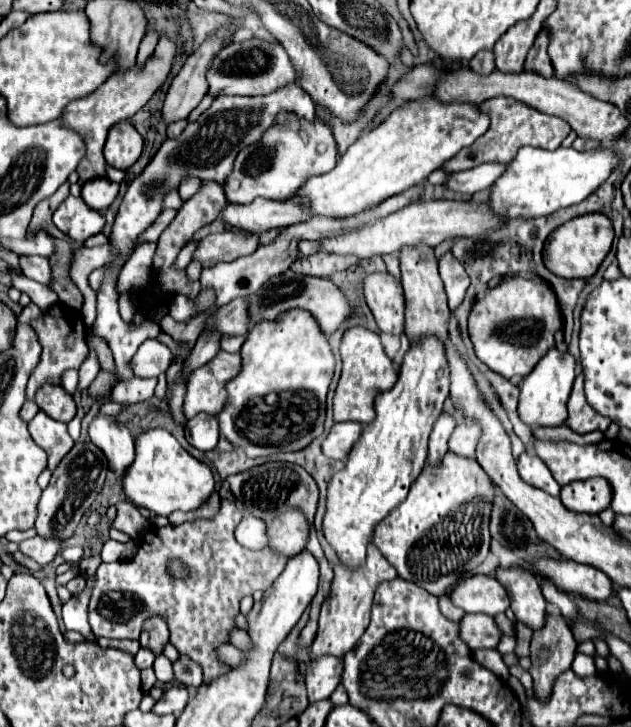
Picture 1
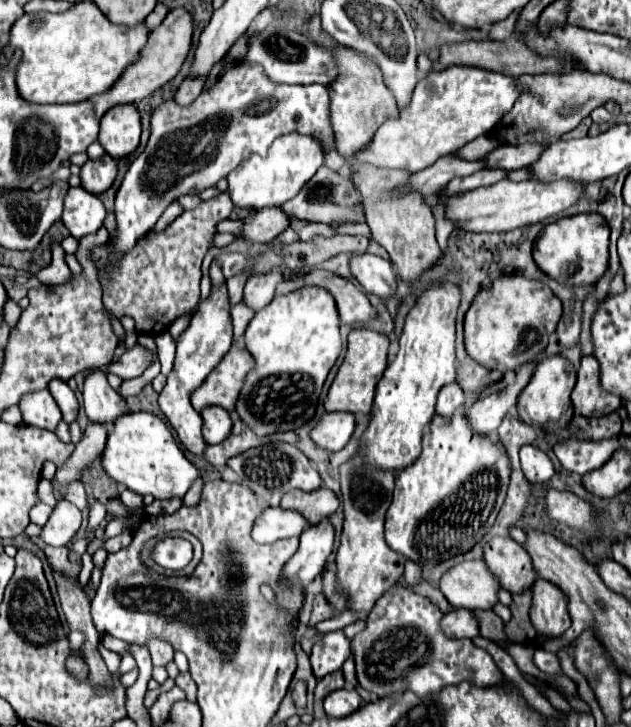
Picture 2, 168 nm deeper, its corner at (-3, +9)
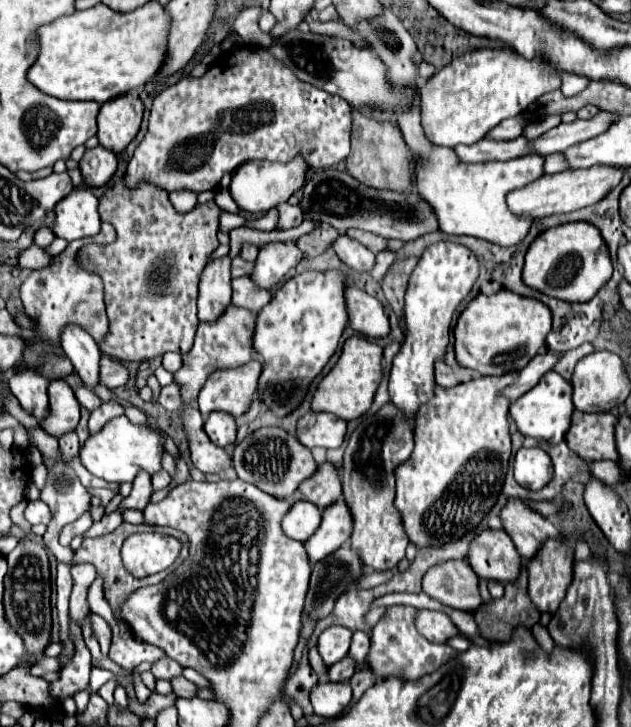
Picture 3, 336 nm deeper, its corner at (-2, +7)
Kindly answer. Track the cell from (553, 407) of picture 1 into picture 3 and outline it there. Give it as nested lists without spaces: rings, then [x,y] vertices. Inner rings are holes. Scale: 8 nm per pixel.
[[[549,371],[547,375],[543,375],[543,379],[531,391],[527,391],[527,395],[519,397],[513,403],[509,413],[513,413],[513,421],[515,421],[517,429],[521,431],[521,435],[533,437],[539,443],[545,441],[545,443],[557,445],[565,439],[573,409],[575,407],[571,403],[571,383],[565,381],[561,375],[557,375],[557,371]]]

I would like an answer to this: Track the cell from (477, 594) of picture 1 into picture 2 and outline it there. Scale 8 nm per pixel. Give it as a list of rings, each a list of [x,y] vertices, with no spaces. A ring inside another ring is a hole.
[[[464,561],[454,567],[450,567],[442,579],[440,579],[440,591],[444,597],[454,605],[454,607],[464,607],[464,609],[492,609],[494,603],[498,603],[498,593],[500,583],[488,573],[488,567],[482,561]]]

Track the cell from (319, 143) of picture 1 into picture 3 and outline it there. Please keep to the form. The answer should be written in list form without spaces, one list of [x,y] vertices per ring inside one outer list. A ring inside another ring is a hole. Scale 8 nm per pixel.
[[[295,155],[295,159],[287,163],[267,163],[267,161],[247,161],[239,169],[233,171],[231,177],[231,197],[239,205],[239,209],[249,213],[267,213],[269,209],[277,207],[279,203],[287,201],[293,193],[297,193],[307,179],[307,163],[303,155]]]

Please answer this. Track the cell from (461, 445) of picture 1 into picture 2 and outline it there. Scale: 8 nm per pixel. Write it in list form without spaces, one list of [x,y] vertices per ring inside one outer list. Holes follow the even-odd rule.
[[[536,363],[522,365],[518,381],[514,381],[512,385],[504,387],[502,391],[488,395],[488,397],[476,401],[472,407],[468,407],[468,421],[476,433],[492,435],[500,427],[504,415],[516,405],[520,391],[528,385],[528,381],[534,373],[534,367],[536,367]]]

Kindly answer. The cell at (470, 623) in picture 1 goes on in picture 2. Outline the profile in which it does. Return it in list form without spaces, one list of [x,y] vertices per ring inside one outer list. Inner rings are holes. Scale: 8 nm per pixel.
[[[456,609],[442,617],[440,629],[448,637],[456,639],[474,639],[478,635],[478,619],[468,609]]]

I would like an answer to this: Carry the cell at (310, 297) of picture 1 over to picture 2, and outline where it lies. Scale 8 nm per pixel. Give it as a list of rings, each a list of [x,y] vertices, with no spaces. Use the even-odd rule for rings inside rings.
[[[312,271],[312,273],[304,275],[304,277],[296,277],[294,281],[296,281],[298,287],[302,287],[302,285],[318,285],[318,287],[328,289],[336,299],[342,323],[360,325],[360,323],[366,323],[366,321],[376,317],[376,309],[368,301],[368,297],[344,277],[336,277],[336,275],[328,273],[328,271]]]

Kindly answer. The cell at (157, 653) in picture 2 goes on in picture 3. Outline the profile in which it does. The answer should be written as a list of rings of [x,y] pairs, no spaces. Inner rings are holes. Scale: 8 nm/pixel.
[[[163,655],[161,659],[157,659],[155,663],[153,663],[153,667],[151,667],[151,673],[155,675],[155,679],[173,679],[173,677],[177,677],[177,675],[181,675],[181,667],[179,667],[179,663],[175,663],[171,657],[167,657],[167,655]]]

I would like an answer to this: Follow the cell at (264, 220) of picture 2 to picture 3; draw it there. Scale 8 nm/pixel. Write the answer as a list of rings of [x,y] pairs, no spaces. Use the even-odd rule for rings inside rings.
[[[281,203],[281,205],[277,205],[277,211],[279,211],[279,221],[277,221],[277,227],[275,227],[277,231],[297,227],[303,221],[301,207],[291,207],[289,203]]]

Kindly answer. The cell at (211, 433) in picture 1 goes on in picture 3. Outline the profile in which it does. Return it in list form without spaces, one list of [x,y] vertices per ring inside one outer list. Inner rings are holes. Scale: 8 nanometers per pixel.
[[[213,411],[207,421],[205,421],[205,433],[209,435],[209,439],[217,445],[217,447],[229,447],[235,443],[235,433],[237,433],[237,423],[235,417],[221,413],[221,411]]]

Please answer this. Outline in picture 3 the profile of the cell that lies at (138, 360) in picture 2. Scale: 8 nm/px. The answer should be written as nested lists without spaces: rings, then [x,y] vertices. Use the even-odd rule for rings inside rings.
[[[103,355],[101,357],[101,379],[103,379],[105,387],[117,389],[117,387],[123,387],[129,381],[129,371],[123,363]]]

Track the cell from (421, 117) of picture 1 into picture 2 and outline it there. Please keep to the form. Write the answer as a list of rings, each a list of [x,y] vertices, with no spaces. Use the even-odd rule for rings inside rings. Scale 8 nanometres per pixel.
[[[454,65],[442,71],[430,71],[418,81],[408,109],[400,109],[398,119],[384,123],[356,159],[380,169],[406,169],[410,173],[426,169],[444,153],[454,153],[476,137],[490,133],[512,109],[520,91],[522,87],[516,77],[480,67]]]

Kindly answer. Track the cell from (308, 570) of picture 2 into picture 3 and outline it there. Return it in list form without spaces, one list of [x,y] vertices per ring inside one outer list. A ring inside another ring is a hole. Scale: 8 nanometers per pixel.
[[[345,501],[333,503],[323,511],[319,529],[305,541],[305,549],[311,565],[339,549],[351,535],[351,513]]]

